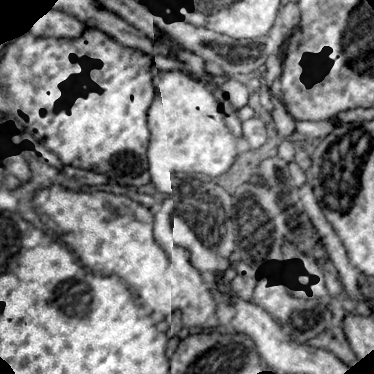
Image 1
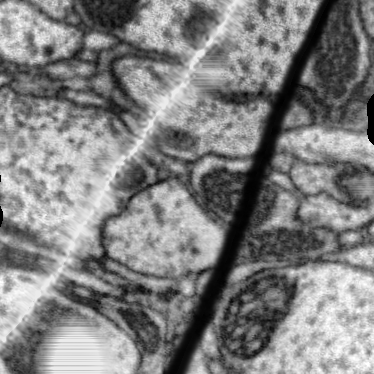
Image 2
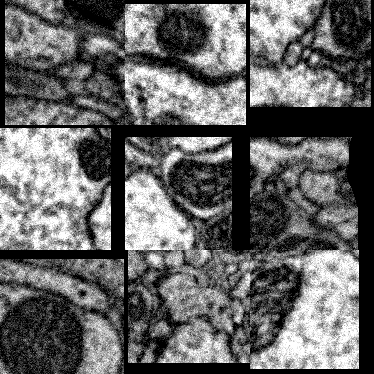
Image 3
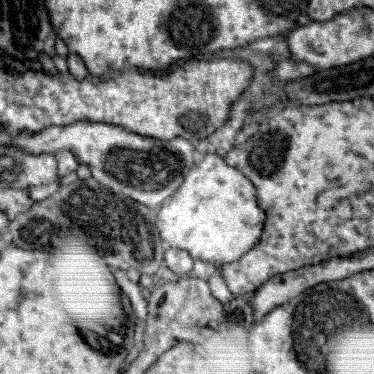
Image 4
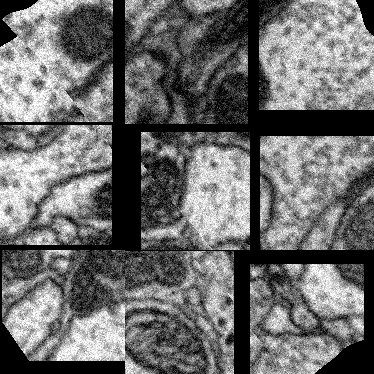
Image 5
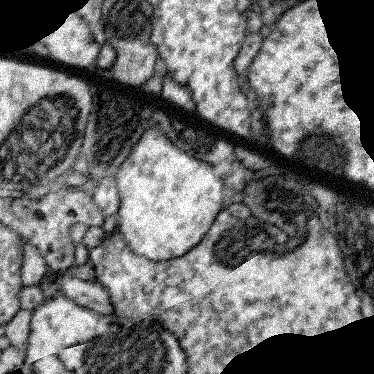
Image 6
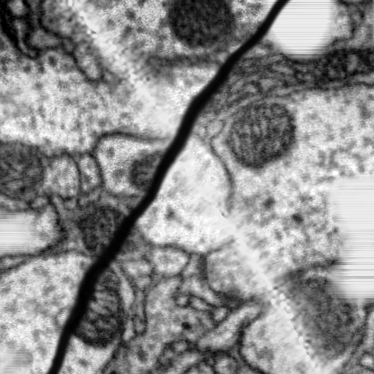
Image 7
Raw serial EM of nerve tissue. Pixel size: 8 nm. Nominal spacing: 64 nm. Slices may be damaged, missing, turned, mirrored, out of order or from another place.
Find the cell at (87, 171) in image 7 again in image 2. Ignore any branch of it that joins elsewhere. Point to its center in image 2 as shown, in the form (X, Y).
(281, 162)

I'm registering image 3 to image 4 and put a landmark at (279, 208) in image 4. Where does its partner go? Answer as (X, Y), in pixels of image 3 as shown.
(80, 211)

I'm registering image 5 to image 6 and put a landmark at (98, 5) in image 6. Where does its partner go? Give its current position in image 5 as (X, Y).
(7, 281)

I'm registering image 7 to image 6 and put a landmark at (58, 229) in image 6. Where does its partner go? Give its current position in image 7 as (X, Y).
(178, 314)

